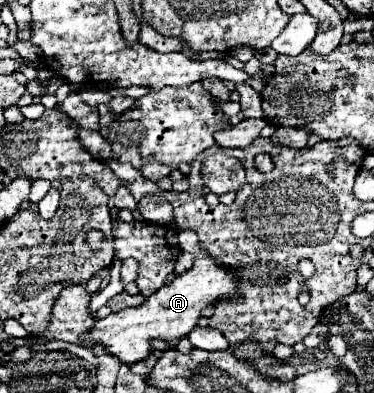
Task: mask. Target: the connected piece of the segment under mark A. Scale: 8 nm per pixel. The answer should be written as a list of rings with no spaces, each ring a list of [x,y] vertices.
[[[177,231],[177,237],[179,247],[195,255],[193,267],[187,273],[177,275],[171,283],[163,285],[151,297],[147,297],[143,305],[123,309],[119,313],[107,315],[105,319],[99,319],[95,327],[85,335],[87,347],[99,341],[107,347],[109,353],[119,357],[121,363],[133,365],[151,353],[151,339],[163,339],[175,347],[181,337],[185,337],[193,327],[197,327],[203,309],[213,307],[219,299],[233,299],[235,295],[239,295],[237,269],[217,263],[205,249],[201,249],[195,231]]]

